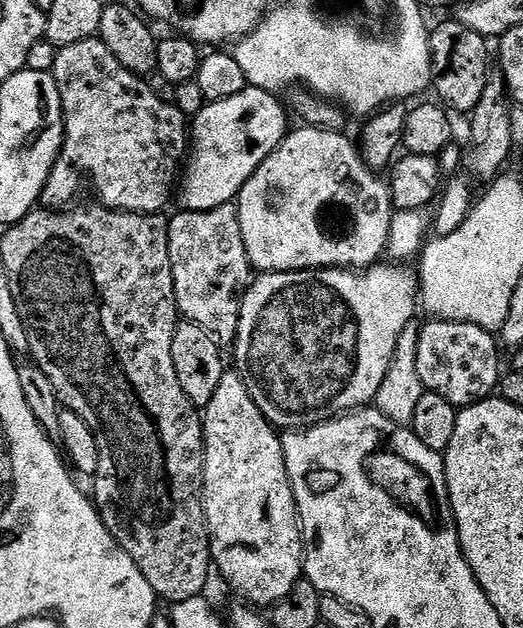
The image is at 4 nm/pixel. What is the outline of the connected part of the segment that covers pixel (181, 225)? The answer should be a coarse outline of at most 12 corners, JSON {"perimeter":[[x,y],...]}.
{"perimeter":[[236,203],[169,220],[178,313],[237,343],[251,265]]}

